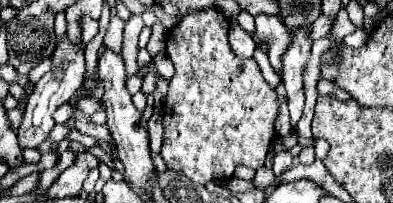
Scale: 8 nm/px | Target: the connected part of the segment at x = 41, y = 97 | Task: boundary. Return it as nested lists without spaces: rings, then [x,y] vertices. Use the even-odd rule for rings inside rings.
[[[62,36],[58,40],[58,46],[56,46],[56,52],[52,56],[52,68],[40,78],[40,82],[36,84],[32,96],[28,98],[28,106],[26,106],[26,112],[24,112],[24,120],[18,128],[18,142],[22,148],[36,148],[38,144],[42,144],[50,130],[54,128],[54,120],[52,120],[52,114],[56,108],[60,108],[62,104],[66,104],[74,94],[76,90],[82,86],[84,82],[84,72],[86,72],[86,64],[84,64],[84,40],[80,38],[80,42],[72,42],[68,40],[68,36]]]

